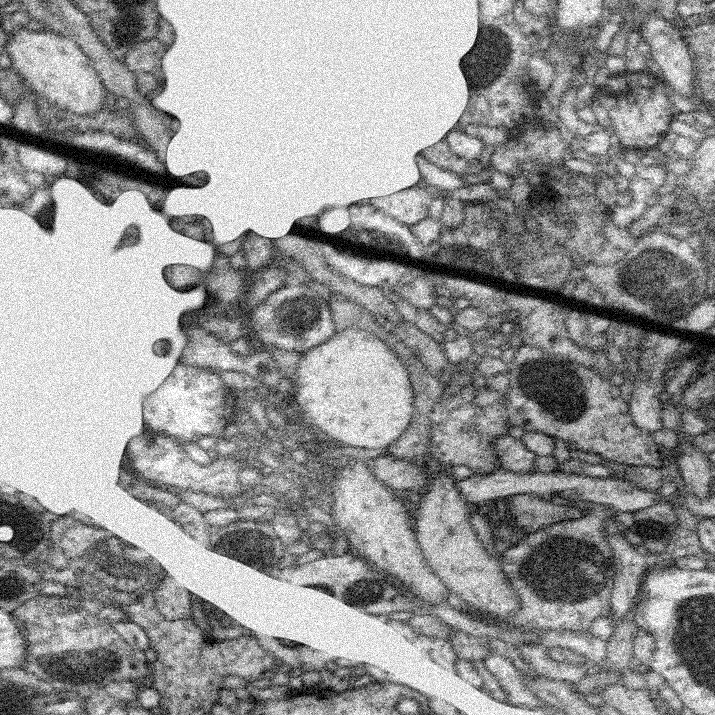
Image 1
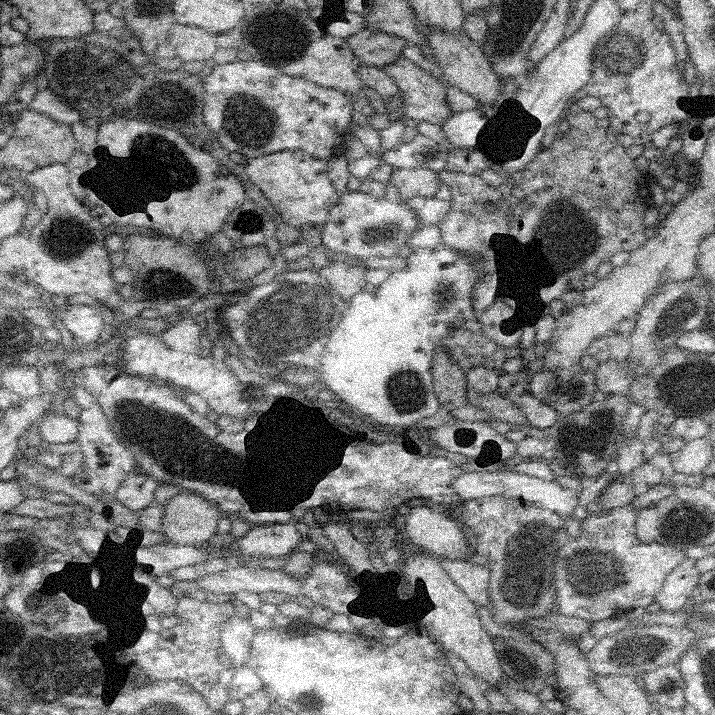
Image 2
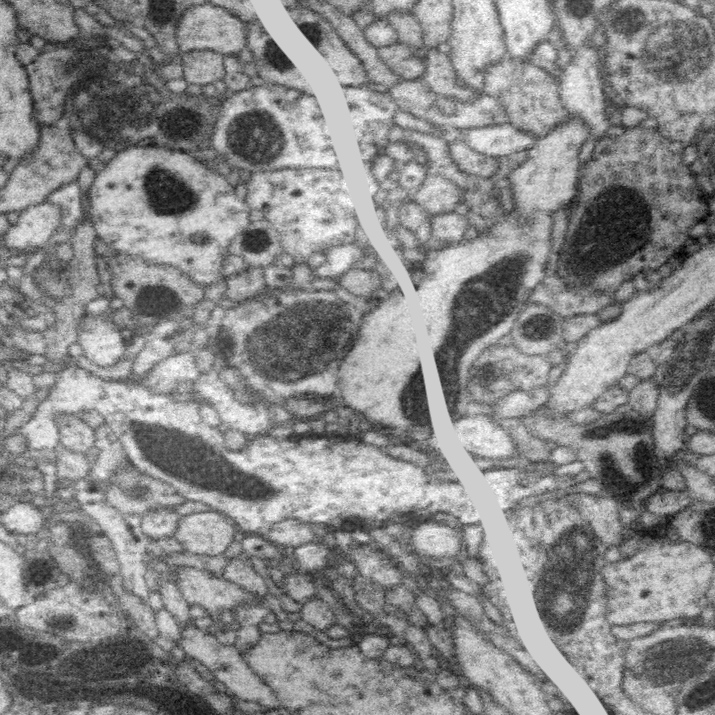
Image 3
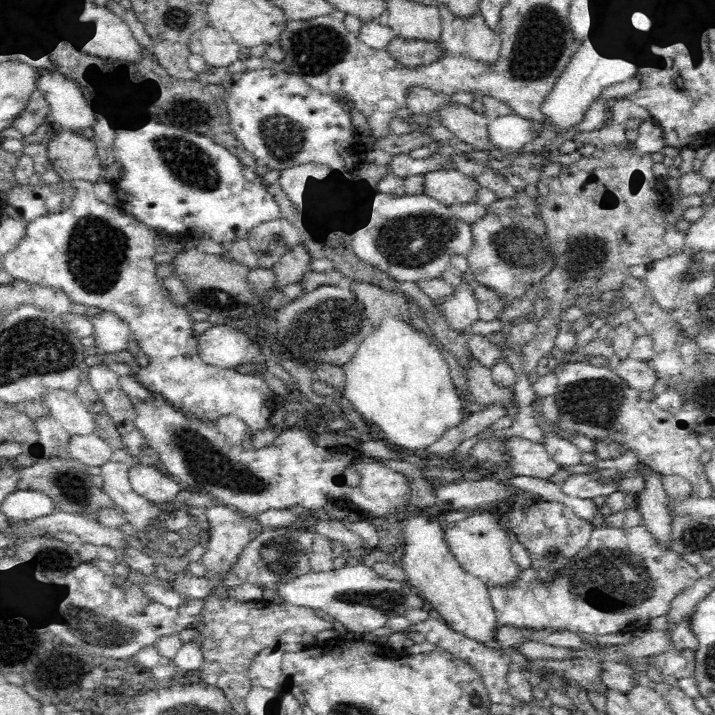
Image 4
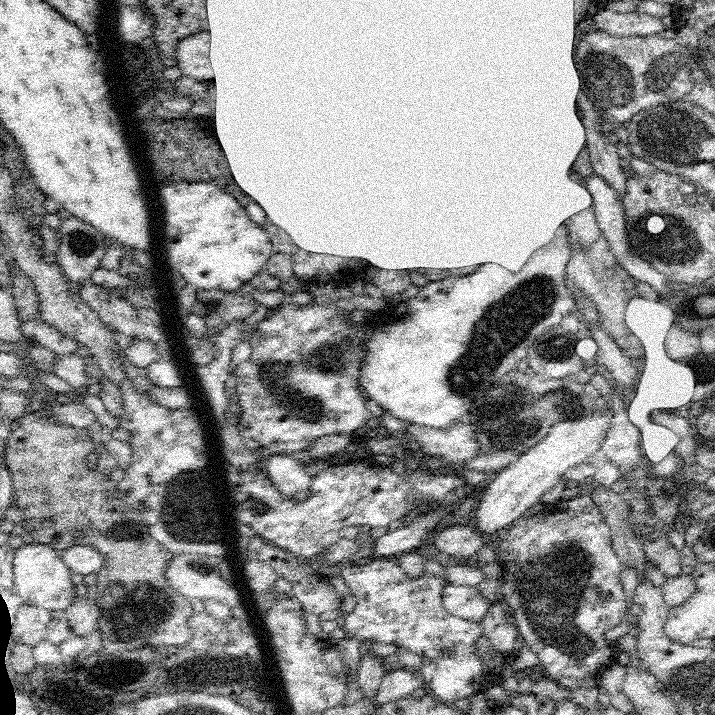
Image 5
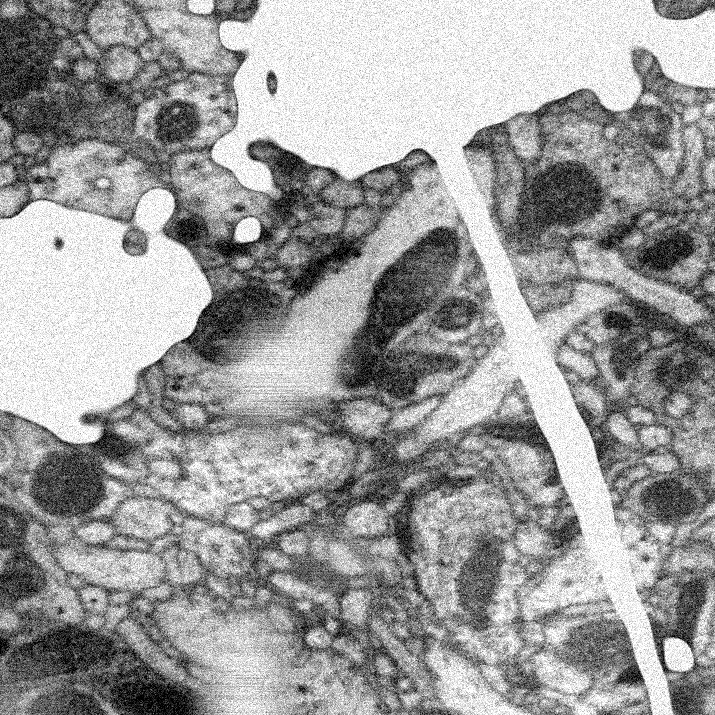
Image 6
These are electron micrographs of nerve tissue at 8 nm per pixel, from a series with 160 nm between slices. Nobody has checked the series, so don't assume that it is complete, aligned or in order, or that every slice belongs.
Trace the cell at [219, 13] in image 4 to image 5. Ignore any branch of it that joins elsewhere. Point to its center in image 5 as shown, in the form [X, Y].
[204, 54]

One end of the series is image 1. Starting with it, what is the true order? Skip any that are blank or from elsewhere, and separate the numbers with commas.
1, 4, 2, 3, 6, 5

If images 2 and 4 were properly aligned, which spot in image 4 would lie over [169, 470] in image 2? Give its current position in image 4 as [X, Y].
[195, 483]

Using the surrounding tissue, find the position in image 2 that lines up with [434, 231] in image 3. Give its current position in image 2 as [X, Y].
[402, 222]

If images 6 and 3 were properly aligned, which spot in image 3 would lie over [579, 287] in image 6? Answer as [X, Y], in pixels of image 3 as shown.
[640, 312]

